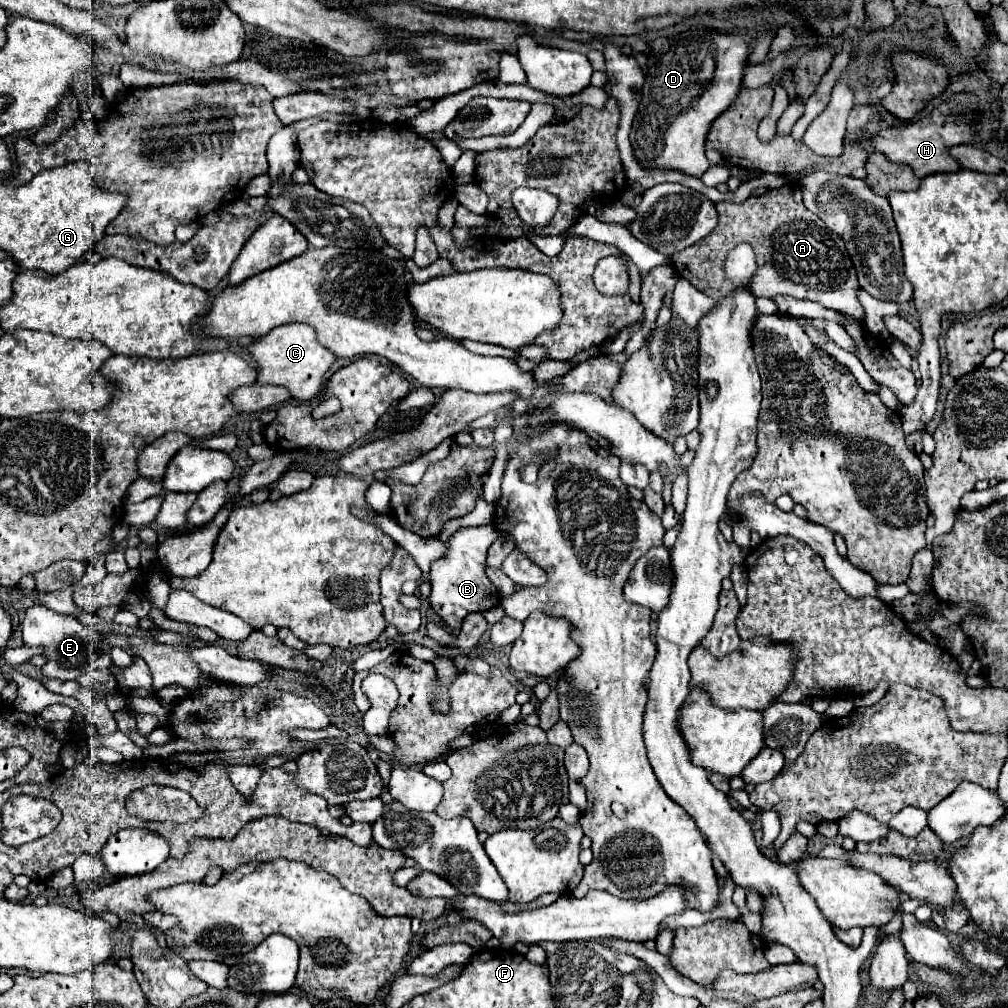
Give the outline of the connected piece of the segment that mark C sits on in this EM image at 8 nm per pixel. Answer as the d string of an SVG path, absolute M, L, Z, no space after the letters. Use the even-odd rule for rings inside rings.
M289 323L271 329L249 345L249 353L257 363L257 383L281 385L289 389L289 395L297 401L311 401L321 391L323 375L337 359L329 349L319 345L313 327L305 323Z

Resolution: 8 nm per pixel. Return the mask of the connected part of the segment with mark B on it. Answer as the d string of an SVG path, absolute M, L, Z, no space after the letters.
M494 524L461 528L447 541L449 553L431 565L429 603L431 603L433 611L441 617L445 627L461 629L465 615L475 613L475 611L483 613L483 611L489 611L499 605L499 601L501 601L499 591L485 575L487 551L497 540L499 534L501 533Z

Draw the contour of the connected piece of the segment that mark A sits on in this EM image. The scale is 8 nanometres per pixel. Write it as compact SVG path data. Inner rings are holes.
M797 185L769 189L765 195L749 197L743 203L719 201L715 203L715 209L719 213L719 223L713 233L671 257L677 273L689 279L699 291L713 299L725 297L725 293L733 289L733 281L729 281L723 273L725 257L733 245L749 243L753 245L757 261L757 273L753 281L749 281L753 297L791 295L797 299L817 301L827 309L835 309L851 317L865 315L857 299L859 283L845 243L803 205L801 189Z

